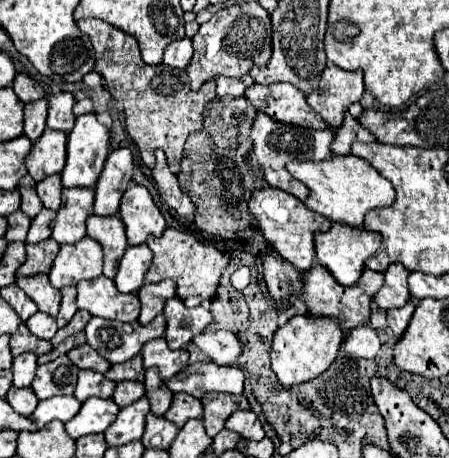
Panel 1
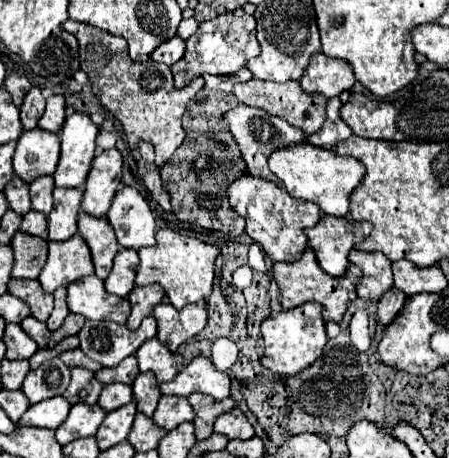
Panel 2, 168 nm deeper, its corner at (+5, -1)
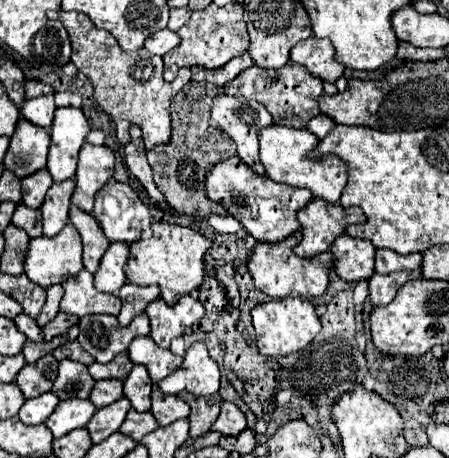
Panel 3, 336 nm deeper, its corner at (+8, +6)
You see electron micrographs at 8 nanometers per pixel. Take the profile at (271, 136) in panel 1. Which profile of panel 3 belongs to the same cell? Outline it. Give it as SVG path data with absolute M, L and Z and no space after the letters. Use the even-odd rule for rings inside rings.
M220 94L212 106L212 118L236 142L238 156L256 174L266 174L258 160L258 132L274 124L272 114L254 100Z

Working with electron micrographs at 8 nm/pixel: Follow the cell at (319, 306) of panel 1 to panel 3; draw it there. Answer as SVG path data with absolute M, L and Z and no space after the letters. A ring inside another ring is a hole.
M296 232L288 240L282 240L280 244L256 246L252 256L248 258L248 270L258 290L262 290L270 298L288 298L288 296L320 298L326 294L328 284L330 284L330 270L334 268L334 256L332 252L324 252L314 258L300 258L294 254L294 246L300 242L302 242L302 234Z

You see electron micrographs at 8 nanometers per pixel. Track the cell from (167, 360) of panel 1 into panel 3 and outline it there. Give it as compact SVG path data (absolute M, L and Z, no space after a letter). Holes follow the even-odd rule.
M140 336L140 338L132 340L132 344L128 348L128 356L134 364L146 366L148 374L154 382L166 378L168 374L178 370L182 364L180 356L172 354L170 350L160 348L150 336Z

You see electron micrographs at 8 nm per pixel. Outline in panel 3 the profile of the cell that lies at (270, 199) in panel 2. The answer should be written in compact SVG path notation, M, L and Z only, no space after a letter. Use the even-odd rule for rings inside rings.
M238 156L216 164L212 172L208 172L206 192L214 202L222 204L230 212L230 216L234 216L258 242L266 244L282 242L296 230L300 230L296 212L312 200L312 192L304 188L292 188L266 176L254 174Z

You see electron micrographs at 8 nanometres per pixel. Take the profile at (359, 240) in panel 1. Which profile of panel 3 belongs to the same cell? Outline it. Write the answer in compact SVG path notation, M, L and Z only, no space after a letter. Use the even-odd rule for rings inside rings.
M314 198L308 206L304 206L302 210L298 210L298 222L300 222L300 226L302 226L302 236L304 236L304 238L302 238L302 242L294 248L294 252L296 252L298 256L304 256L304 258L314 258L314 256L318 256L318 254L322 254L322 252L328 252L330 246L334 244L334 240L346 232L346 226L356 224L356 220L364 222L364 216L362 216L360 208L350 208L350 212L348 212L348 208L342 208L342 206L338 206L338 204L328 204L326 200Z

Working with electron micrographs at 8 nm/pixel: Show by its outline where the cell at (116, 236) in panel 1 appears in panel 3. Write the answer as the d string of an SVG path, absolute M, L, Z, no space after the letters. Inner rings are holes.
M78 206L70 208L70 222L78 228L80 236L82 236L82 244L84 244L84 268L88 272L96 272L100 266L100 260L104 256L104 252L110 246L110 240L104 236L100 224L96 222L96 218L84 210L80 210Z

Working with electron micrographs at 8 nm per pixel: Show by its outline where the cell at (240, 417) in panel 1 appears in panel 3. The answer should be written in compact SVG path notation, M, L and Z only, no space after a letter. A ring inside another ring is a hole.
M224 402L218 420L212 424L212 430L222 432L224 436L238 436L242 430L246 430L246 416L244 412L232 404L232 402Z

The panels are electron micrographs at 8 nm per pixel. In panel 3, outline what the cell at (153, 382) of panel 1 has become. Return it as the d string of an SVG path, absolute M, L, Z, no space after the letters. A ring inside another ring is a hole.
M134 366L130 376L124 380L124 396L132 402L134 410L150 410L150 390L152 380L148 376L148 370L144 366Z

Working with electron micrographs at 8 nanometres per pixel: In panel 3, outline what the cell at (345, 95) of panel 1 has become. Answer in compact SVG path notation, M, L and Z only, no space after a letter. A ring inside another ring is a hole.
M310 36L308 40L298 42L290 52L290 60L306 66L312 76L318 76L324 82L336 82L340 76L344 76L344 66L336 62L330 40Z

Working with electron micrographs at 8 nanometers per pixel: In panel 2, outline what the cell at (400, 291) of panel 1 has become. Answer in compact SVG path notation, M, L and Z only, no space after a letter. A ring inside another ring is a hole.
M349 251L349 261L353 265L359 265L363 271L363 279L359 283L357 297L361 299L373 299L377 301L385 291L393 287L393 275L391 275L391 261L379 253L379 251Z

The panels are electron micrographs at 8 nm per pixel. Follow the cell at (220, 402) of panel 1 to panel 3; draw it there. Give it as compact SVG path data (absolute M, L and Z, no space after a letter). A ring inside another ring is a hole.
M180 392L178 396L190 404L190 416L188 416L190 436L192 438L204 436L210 430L210 424L220 414L220 406L222 406L220 394L196 396L196 394L190 394L190 392Z

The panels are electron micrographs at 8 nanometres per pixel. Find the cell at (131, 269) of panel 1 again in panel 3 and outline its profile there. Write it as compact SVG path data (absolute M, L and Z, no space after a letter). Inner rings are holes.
M112 242L106 250L98 272L94 274L94 284L100 292L114 294L126 284L124 266L130 258L130 246L126 242Z

